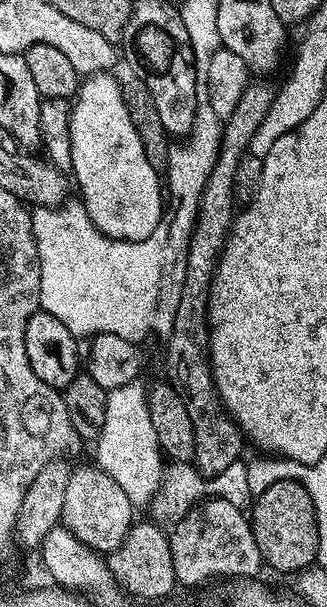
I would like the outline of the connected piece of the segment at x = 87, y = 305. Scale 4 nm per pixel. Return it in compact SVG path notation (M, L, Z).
M71 198L63 202L60 206L38 206L30 211L32 218L32 236L36 242L37 261L40 266L40 302L42 311L51 314L59 319L74 334L82 334L81 332L89 332L88 334L96 334L98 332L107 332L125 338L131 343L139 344L147 335L153 332L162 332L168 334L172 332L173 322L175 320L175 312L178 304L180 304L180 294L183 287L183 269L187 258L187 250L189 242L193 234L193 227L190 224L167 224L165 228L165 237L161 242L156 242L156 237L149 237L145 240L121 240L111 239L104 235L94 223L91 222L90 216L86 212L85 205L78 199Z

